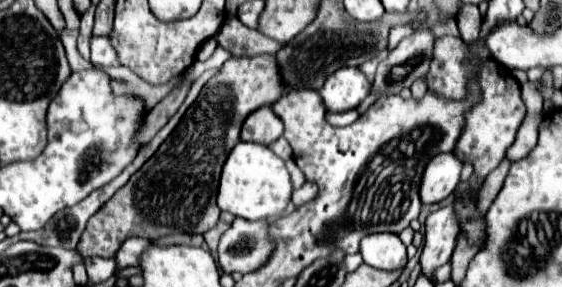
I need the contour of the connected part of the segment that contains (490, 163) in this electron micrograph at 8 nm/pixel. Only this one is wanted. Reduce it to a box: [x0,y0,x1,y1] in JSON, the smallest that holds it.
[453,61,527,177]

